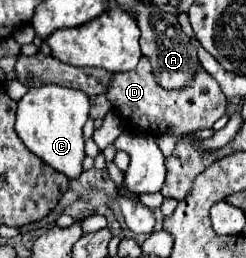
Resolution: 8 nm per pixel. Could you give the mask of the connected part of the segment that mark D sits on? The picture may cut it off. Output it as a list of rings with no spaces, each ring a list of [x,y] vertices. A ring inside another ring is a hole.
[[[140,58],[132,72],[114,74],[112,86],[108,88],[108,98],[128,128],[138,128],[148,134],[186,134],[212,128],[212,124],[224,116],[228,104],[222,90],[216,86],[216,80],[210,74],[204,74],[202,68],[196,72],[196,78],[188,90],[164,90],[156,84],[148,58]]]

